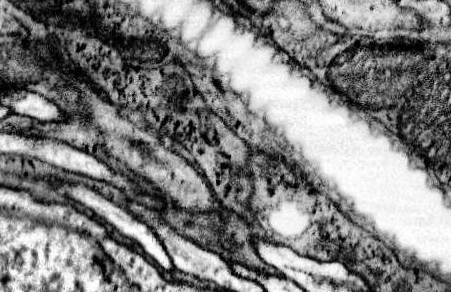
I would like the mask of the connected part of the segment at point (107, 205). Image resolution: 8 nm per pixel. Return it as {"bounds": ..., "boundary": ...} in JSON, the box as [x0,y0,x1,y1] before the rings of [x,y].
{"bounds":[65,184,177,272],"boundary":[[[69,184],[69,186],[65,186],[65,190],[67,190],[67,196],[71,196],[75,202],[83,204],[85,208],[93,210],[99,218],[103,218],[107,224],[111,224],[121,236],[137,242],[143,248],[143,252],[147,256],[151,256],[157,262],[157,266],[161,266],[165,272],[177,270],[171,264],[171,256],[167,256],[167,250],[163,248],[163,242],[159,240],[159,236],[155,236],[155,232],[151,232],[151,228],[147,228],[147,224],[143,224],[135,216],[127,214],[123,206],[113,204],[111,200],[107,200],[105,196],[101,196],[99,192],[95,192],[89,186],[83,186],[83,184]]]}

